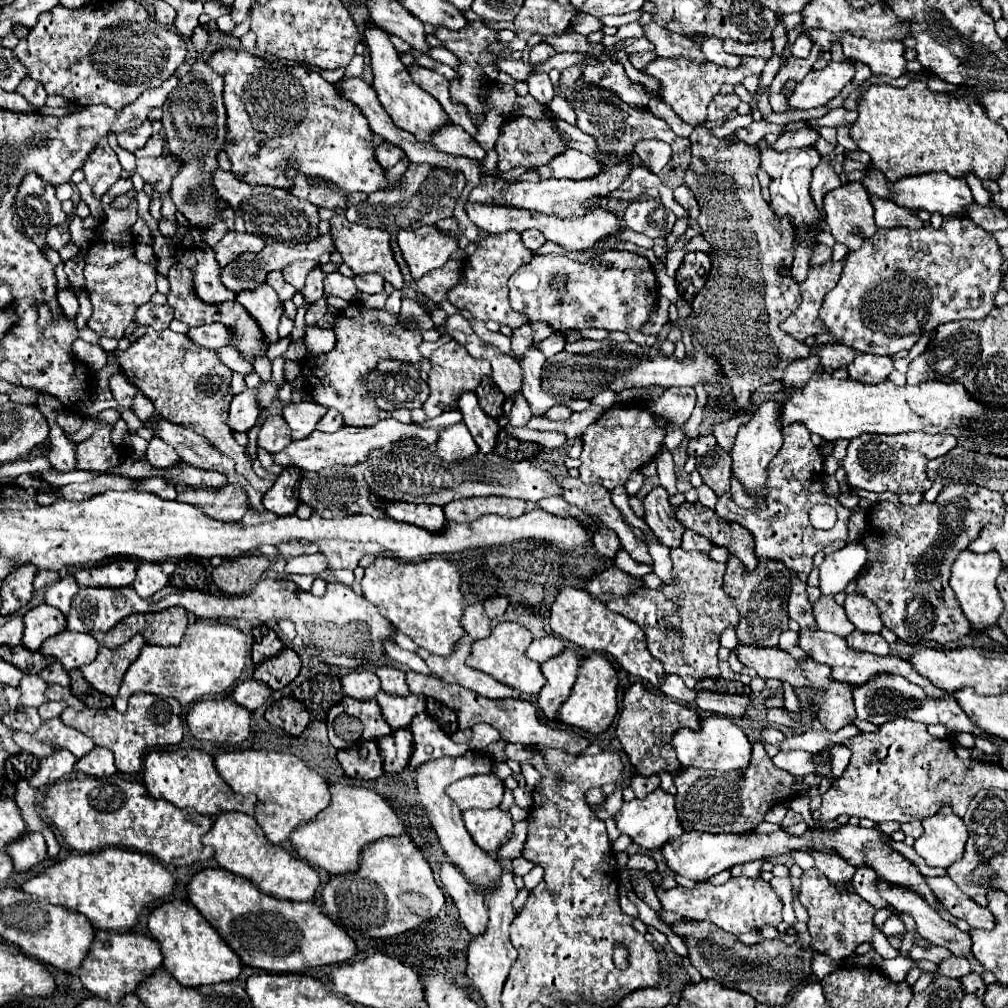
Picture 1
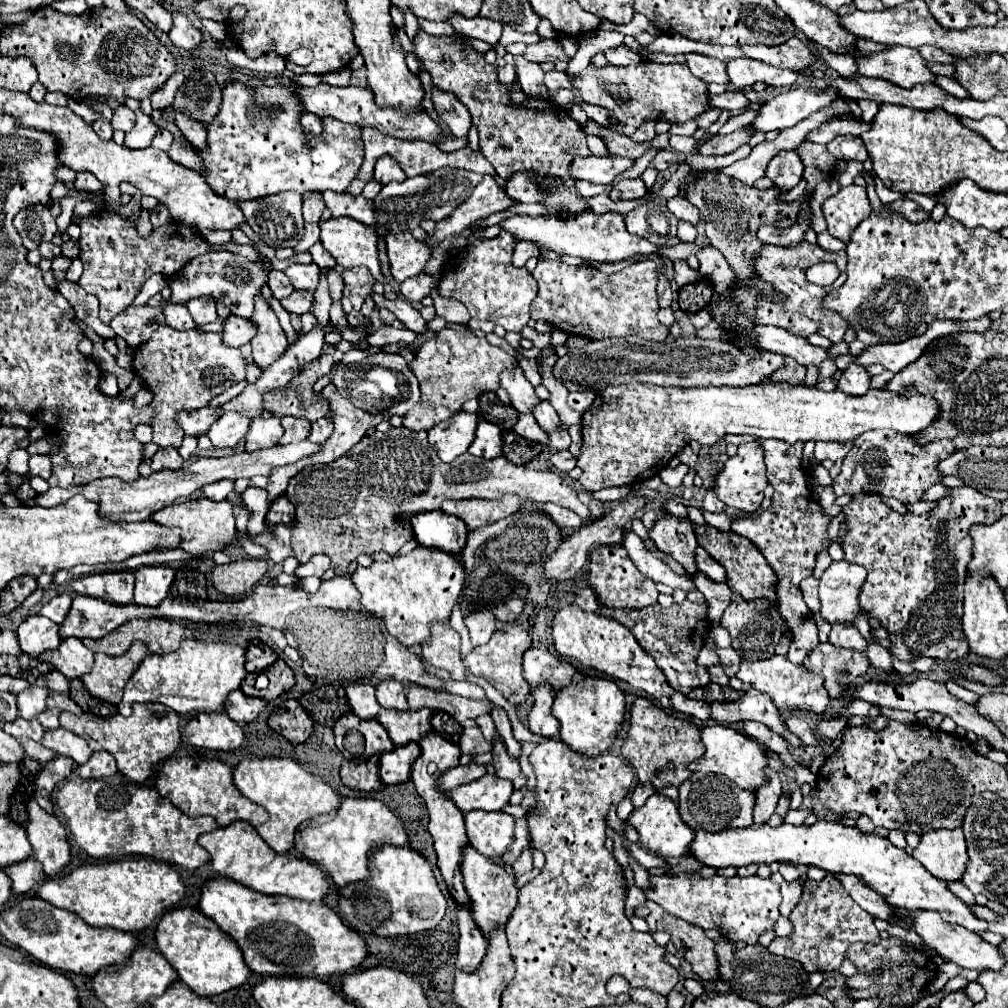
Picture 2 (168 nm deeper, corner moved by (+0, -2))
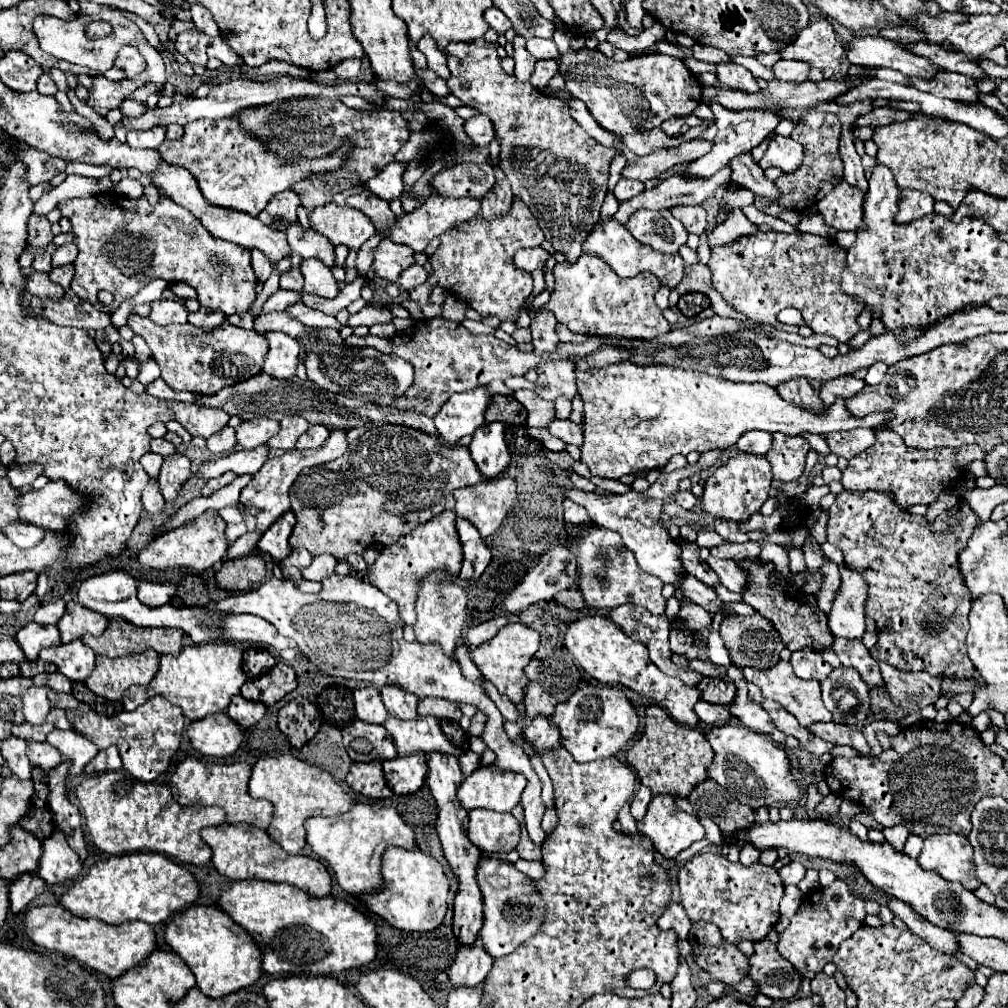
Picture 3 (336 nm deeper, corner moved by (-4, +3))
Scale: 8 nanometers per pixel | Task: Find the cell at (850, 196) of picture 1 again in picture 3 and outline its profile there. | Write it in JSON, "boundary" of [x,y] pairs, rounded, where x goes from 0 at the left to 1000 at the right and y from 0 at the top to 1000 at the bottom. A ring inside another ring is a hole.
{"boundary":[[[835,180],[810,201],[810,207],[817,219],[831,229],[849,229],[855,223],[855,201],[857,191]]]}

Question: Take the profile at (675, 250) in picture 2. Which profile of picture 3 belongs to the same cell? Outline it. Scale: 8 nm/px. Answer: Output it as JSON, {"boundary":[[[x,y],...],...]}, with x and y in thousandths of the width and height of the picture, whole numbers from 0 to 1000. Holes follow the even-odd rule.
{"boundary":[[[726,207],[724,215],[712,223],[704,233],[702,233],[702,239],[704,239],[704,245],[708,243],[722,243],[726,241],[730,235],[736,235],[736,233],[744,233],[744,231],[750,231],[752,225],[746,223],[738,211],[734,207]]]}

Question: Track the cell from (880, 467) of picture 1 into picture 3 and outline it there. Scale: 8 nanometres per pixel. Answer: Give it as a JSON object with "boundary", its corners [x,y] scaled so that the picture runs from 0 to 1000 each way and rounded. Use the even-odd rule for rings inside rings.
{"boundary":[[[869,426],[869,441],[859,445],[857,449],[845,453],[835,469],[835,481],[841,487],[879,487],[887,493],[887,499],[893,505],[901,505],[905,501],[923,501],[931,495],[933,489],[946,483],[946,479],[956,471],[958,463],[968,457],[976,455],[978,447],[970,441],[954,441],[954,443],[935,443],[935,445],[905,445],[897,441],[895,434],[885,430],[883,426]]]}

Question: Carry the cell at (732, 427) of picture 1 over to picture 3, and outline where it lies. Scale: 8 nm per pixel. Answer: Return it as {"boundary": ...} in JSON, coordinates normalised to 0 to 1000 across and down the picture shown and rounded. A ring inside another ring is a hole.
{"boundary":[[[742,428],[738,430],[732,439],[730,445],[736,449],[748,449],[748,451],[758,451],[762,449],[766,441],[766,430],[758,430],[758,428]]]}

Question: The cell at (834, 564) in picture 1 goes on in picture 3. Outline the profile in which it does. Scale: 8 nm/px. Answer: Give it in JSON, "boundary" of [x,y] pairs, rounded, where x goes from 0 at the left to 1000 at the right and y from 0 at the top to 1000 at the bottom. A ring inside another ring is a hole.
{"boundary":[[[833,563],[835,584],[827,592],[825,606],[821,610],[821,622],[827,632],[855,634],[857,630],[857,600],[859,600],[859,578],[851,566]]]}

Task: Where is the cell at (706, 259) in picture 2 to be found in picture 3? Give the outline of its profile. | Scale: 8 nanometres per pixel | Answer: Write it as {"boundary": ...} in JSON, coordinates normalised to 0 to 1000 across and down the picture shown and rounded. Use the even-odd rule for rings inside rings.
{"boundary":[[[748,231],[732,235],[728,241],[710,243],[702,265],[706,267],[706,283],[716,295],[740,314],[760,320],[776,328],[792,328],[792,324],[776,322],[770,313],[780,305],[796,309],[798,320],[808,330],[829,334],[841,340],[851,330],[851,313],[855,311],[853,299],[841,295],[833,287],[839,249],[819,235],[806,231]]]}

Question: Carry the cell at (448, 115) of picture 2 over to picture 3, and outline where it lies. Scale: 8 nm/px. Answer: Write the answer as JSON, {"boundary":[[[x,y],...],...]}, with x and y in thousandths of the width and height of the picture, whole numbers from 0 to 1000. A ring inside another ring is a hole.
{"boundary":[[[474,114],[462,120],[462,132],[474,146],[482,146],[490,138],[490,124],[484,116]]]}

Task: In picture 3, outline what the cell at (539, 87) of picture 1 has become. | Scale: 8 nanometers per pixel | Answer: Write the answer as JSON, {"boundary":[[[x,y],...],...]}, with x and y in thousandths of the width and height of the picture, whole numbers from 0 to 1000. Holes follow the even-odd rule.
{"boundary":[[[512,35],[510,41],[510,61],[512,61],[512,66],[510,66],[510,74],[516,78],[516,80],[524,80],[528,70],[530,70],[530,63],[532,59],[522,51],[522,39]]]}

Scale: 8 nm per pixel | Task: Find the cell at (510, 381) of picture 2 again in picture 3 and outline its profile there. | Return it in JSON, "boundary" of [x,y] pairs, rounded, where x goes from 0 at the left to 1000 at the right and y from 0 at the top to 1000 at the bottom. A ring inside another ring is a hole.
{"boundary":[[[512,388],[512,398],[516,398],[524,408],[524,424],[544,424],[550,418],[550,400],[536,396],[530,388]]]}

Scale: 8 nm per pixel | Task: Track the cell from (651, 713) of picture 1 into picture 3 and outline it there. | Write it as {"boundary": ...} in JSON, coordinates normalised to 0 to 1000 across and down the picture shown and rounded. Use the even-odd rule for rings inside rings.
{"boundary":[[[643,701],[641,725],[621,747],[623,759],[631,765],[639,781],[643,781],[649,789],[661,787],[667,791],[683,791],[683,787],[694,775],[702,773],[700,765],[702,765],[702,759],[706,757],[706,751],[708,751],[708,745],[694,725],[683,719],[671,717],[655,701]]]}

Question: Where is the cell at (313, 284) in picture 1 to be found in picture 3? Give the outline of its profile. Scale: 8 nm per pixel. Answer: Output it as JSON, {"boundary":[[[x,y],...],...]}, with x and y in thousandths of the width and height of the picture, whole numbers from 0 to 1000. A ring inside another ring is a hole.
{"boundary":[[[276,287],[274,291],[270,291],[270,293],[264,297],[264,301],[260,303],[260,307],[258,307],[252,314],[262,313],[262,311],[268,311],[268,309],[280,309],[280,307],[284,307],[284,305],[296,301],[296,299],[298,299],[298,293],[296,293],[294,289],[282,289],[282,287]]]}

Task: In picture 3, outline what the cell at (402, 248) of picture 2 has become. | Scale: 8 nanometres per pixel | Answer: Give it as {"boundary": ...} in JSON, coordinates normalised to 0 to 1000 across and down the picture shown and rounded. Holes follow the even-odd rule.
{"boundary":[[[379,237],[371,247],[371,271],[383,279],[393,279],[395,273],[411,261],[411,249],[403,243],[393,243]]]}

